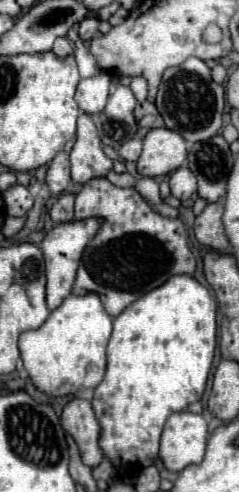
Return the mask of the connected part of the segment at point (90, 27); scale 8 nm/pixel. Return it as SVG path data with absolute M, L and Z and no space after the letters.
M88 16L86 20L82 20L82 22L80 22L80 38L82 38L82 40L88 40L88 38L96 36L100 24L102 24L102 20L96 18L96 16Z

